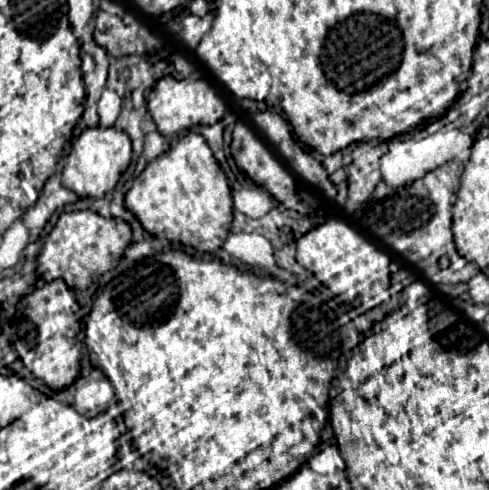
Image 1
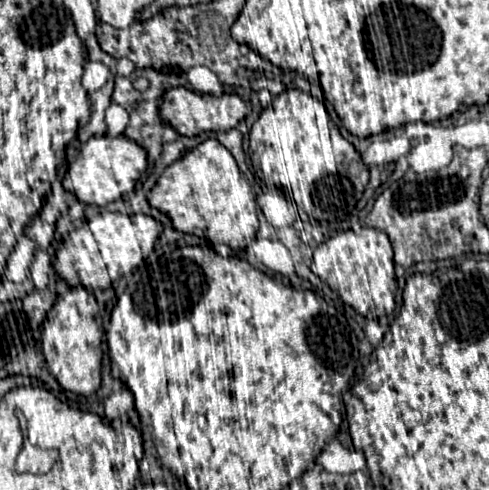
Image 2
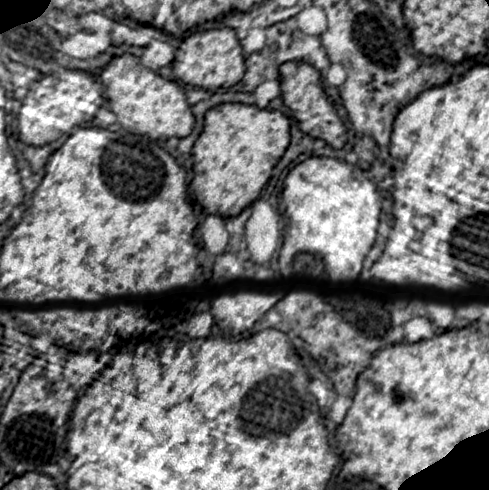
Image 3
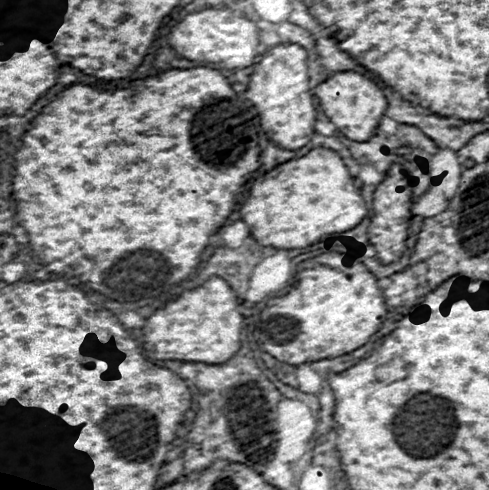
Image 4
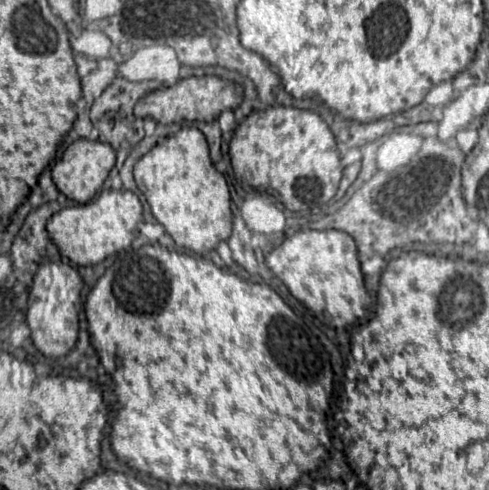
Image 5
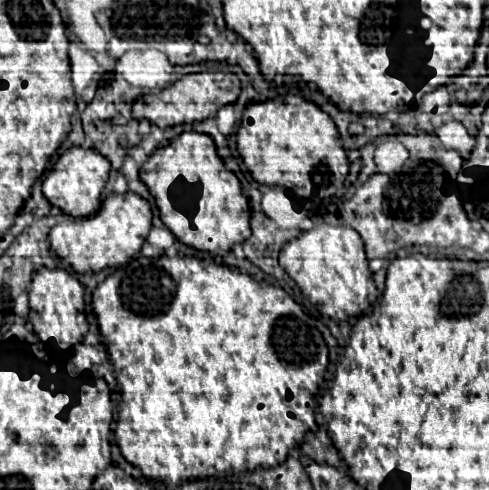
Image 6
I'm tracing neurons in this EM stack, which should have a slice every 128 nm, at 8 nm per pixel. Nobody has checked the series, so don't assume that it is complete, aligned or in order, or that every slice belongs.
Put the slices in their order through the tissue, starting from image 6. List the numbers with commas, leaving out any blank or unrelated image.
6, 5, 4, 3, 2, 1

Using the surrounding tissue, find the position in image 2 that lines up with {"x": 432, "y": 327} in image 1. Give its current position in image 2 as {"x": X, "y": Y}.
{"x": 440, "y": 326}

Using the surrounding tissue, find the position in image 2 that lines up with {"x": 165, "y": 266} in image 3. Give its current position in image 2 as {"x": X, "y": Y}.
{"x": 271, "y": 311}

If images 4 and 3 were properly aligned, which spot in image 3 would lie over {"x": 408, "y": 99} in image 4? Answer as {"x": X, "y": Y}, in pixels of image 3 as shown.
{"x": 243, "y": 9}

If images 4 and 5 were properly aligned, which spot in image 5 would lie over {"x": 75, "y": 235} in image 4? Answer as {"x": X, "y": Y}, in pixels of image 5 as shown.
{"x": 288, "y": 430}

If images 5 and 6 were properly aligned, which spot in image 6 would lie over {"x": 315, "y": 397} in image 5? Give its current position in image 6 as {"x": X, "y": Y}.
{"x": 307, "y": 382}

